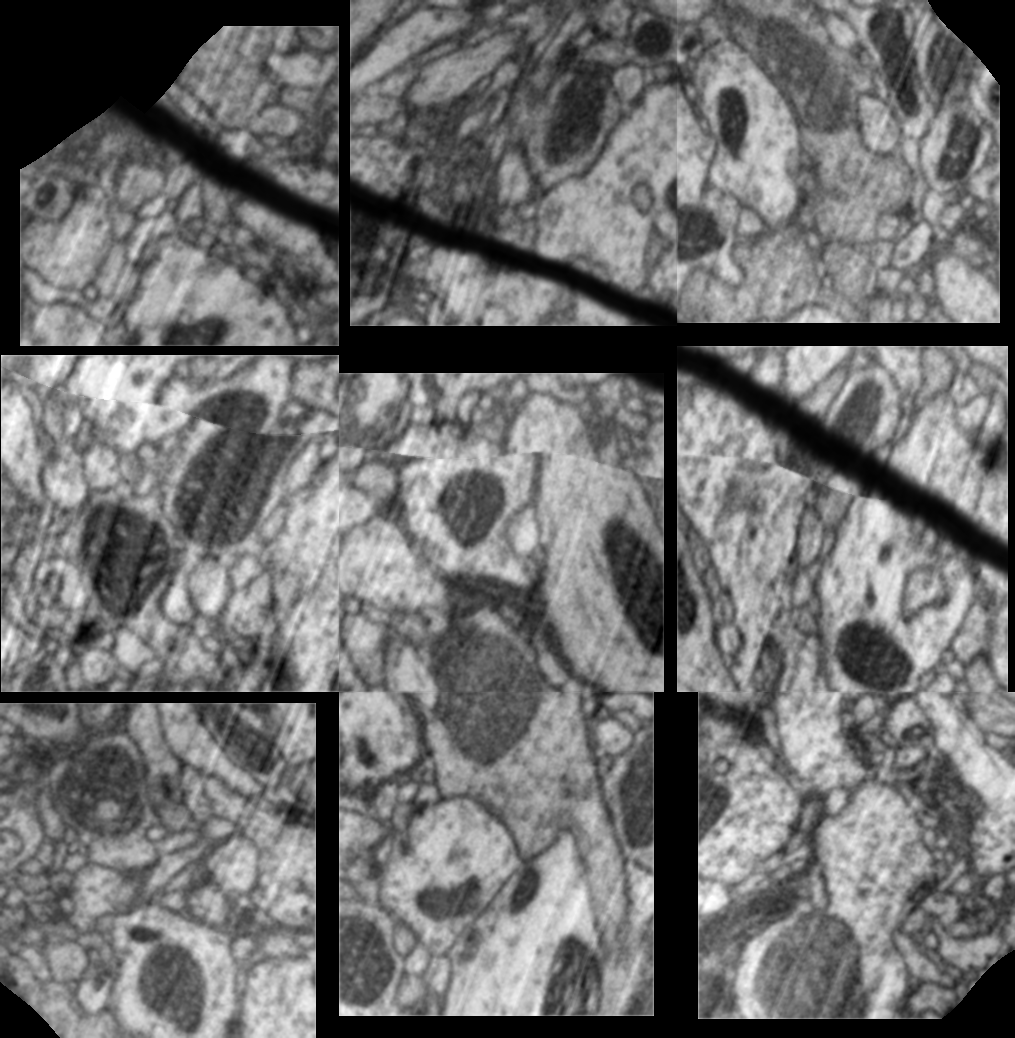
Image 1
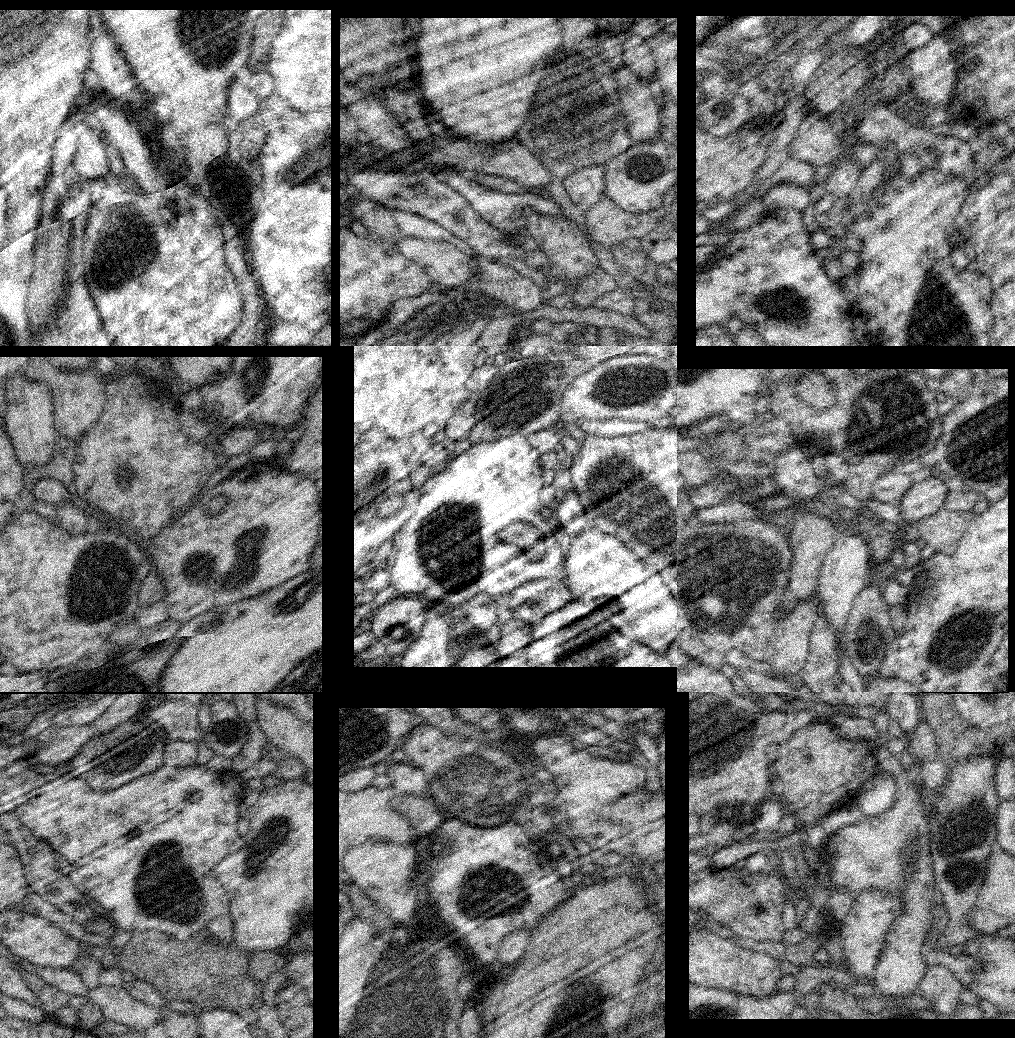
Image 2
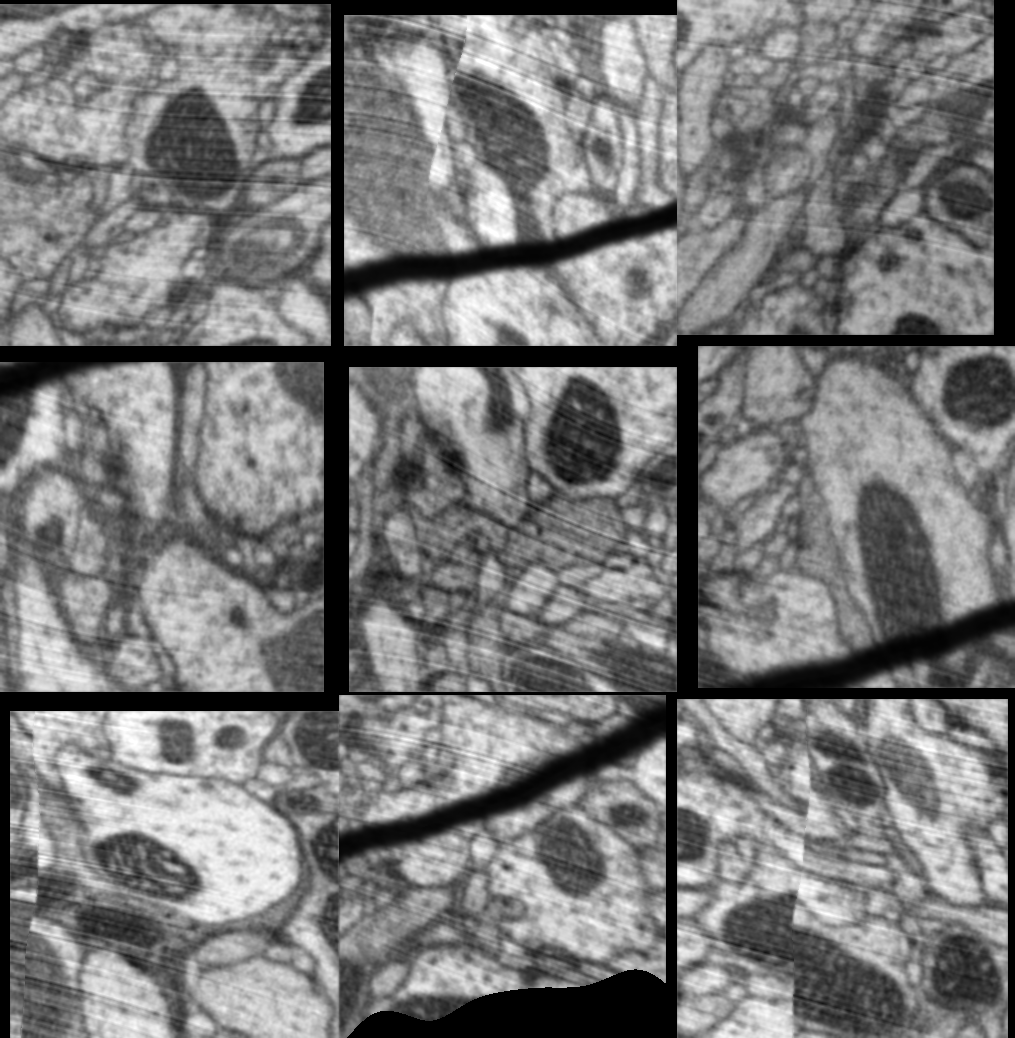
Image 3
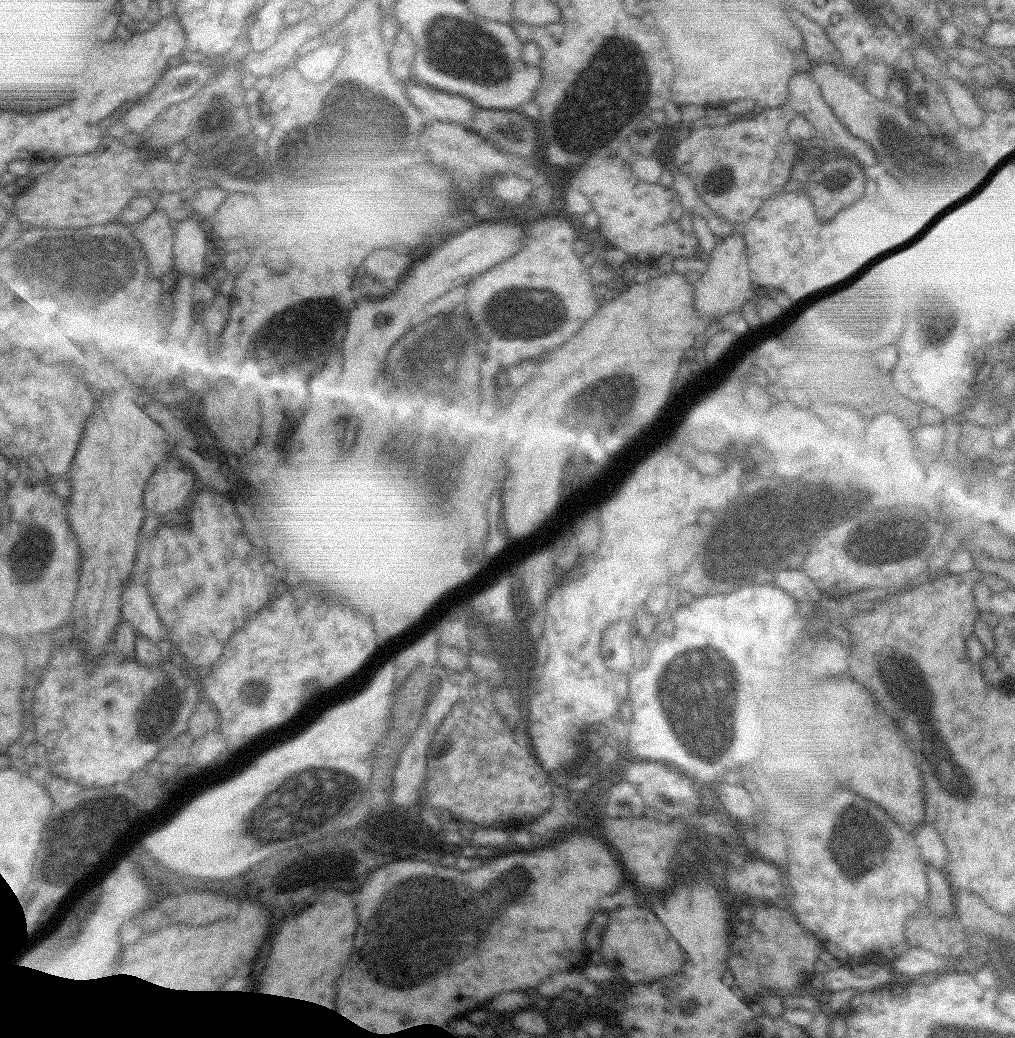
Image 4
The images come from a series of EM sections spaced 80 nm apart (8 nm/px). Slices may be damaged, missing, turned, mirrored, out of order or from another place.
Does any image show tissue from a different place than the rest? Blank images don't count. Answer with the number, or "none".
none

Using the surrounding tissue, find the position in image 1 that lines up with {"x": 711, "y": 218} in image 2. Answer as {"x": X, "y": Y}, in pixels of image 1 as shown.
{"x": 105, "y": 299}

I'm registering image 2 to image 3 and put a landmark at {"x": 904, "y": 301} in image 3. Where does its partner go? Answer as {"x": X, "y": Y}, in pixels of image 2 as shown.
{"x": 177, "y": 829}

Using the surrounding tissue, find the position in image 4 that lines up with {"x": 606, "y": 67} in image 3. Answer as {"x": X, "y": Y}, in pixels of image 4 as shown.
{"x": 195, "y": 277}

